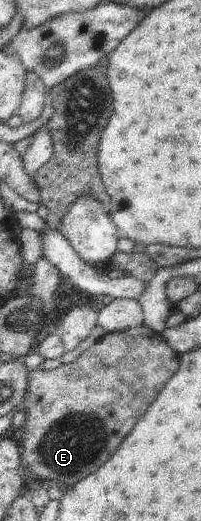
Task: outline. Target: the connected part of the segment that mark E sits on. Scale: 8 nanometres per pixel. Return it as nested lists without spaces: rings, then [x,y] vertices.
[[[141,325],[137,328],[127,329],[126,331],[115,331],[114,333],[107,333],[103,335],[94,345],[88,350],[85,350],[81,355],[78,355],[77,359],[74,359],[72,363],[62,364],[57,369],[44,371],[38,366],[34,371],[30,371],[28,374],[27,393],[28,403],[25,409],[26,419],[24,427],[22,428],[22,439],[20,439],[21,456],[24,463],[27,465],[27,472],[29,478],[56,480],[59,483],[72,487],[77,483],[80,483],[86,475],[94,473],[102,463],[106,463],[118,449],[118,445],[124,441],[124,438],[134,429],[134,424],[140,421],[140,417],[146,413],[148,407],[158,397],[162,388],[174,377],[176,371],[180,367],[180,356],[162,339],[162,335],[153,329],[150,329],[146,325]]]

